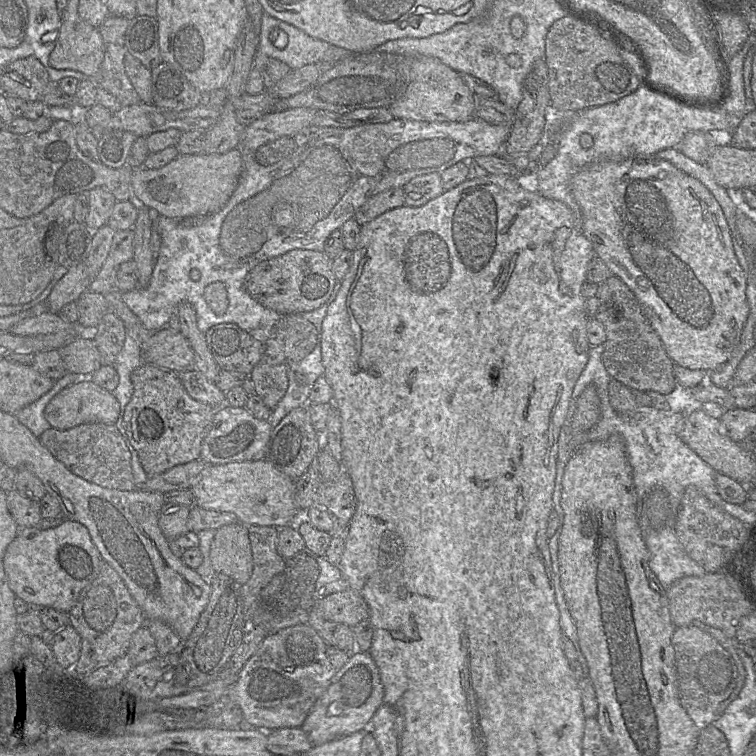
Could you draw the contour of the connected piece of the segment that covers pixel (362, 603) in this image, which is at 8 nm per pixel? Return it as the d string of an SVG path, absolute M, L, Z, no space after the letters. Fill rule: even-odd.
M351 588L326 596L316 602L314 607L320 609L326 620L343 623L351 628L370 616L368 605L362 595Z

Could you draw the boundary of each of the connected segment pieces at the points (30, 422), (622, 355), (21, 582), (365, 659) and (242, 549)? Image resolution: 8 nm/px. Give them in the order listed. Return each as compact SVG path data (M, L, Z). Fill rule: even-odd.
M67 373L63 378L54 381L53 387L32 404L15 414L16 418L36 436L40 437L52 426L45 417L45 408L48 403L64 388L72 385L79 378L73 373Z
M611 275L598 286L598 310L593 318L602 323L606 333L602 362L611 376L633 391L656 391L669 394L677 385L674 362L651 326L635 294L618 277Z
M68 519L50 529L20 528L15 539L6 548L3 567L16 598L30 603L34 608L53 608L68 614L77 603L81 592L98 576L102 560L88 529L81 523Z
M354 651L348 662L337 671L331 679L331 683L325 692L318 698L310 710L301 728L306 733L313 746L341 738L352 733L366 730L370 721L380 707L384 698L384 687L381 681L379 669L370 652Z
M237 522L217 529L209 559L215 574L226 575L241 586L246 584L253 570L248 526Z

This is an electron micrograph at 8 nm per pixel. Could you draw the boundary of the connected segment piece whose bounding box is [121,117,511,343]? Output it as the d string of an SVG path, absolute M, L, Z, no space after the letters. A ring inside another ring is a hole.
M477 117L465 122L394 118L387 123L351 128L319 127L305 145L298 147L291 156L270 166L262 166L256 161L255 152L241 148L243 171L228 203L222 210L207 216L195 226L185 226L182 219L160 215L158 227L162 243L151 280L146 288L122 293L122 300L149 332L166 327L174 308L182 303L190 303L196 311L200 331L206 332L221 323L235 323L260 342L266 343L275 324L283 315L264 307L246 291L245 279L256 265L294 249L324 252L324 244L330 234L352 219L368 199L390 188L403 188L417 176L441 173L457 162L474 160L478 156L502 154L500 152L504 149L510 128L510 125L492 125ZM193 269L201 273L196 281L190 276ZM217 281L226 285L229 296L229 307L223 315L214 313L204 297L205 288Z

